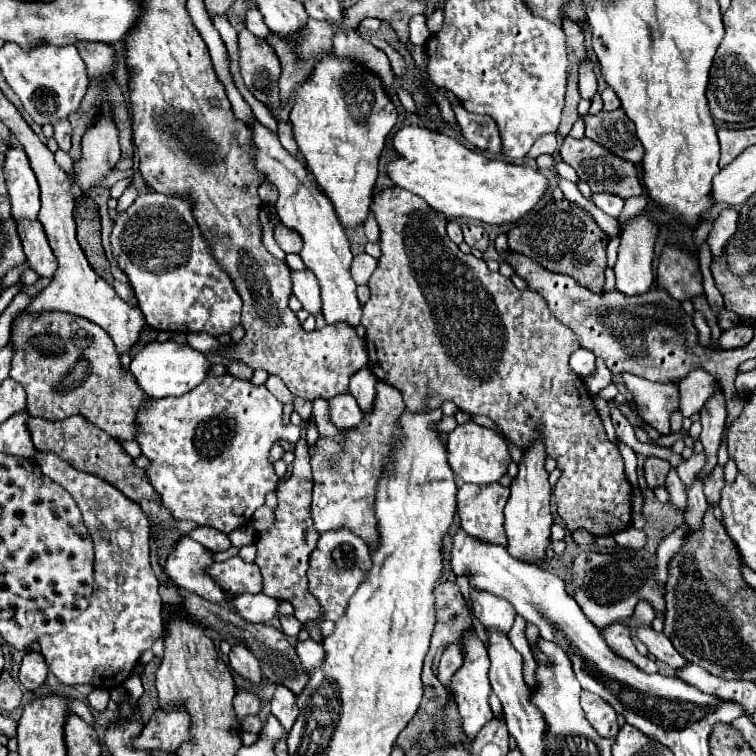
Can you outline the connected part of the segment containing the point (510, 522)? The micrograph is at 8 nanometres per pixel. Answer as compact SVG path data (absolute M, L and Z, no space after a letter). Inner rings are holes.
M536 440L530 448L524 450L524 460L518 466L518 476L510 484L510 498L504 508L504 530L508 538L508 554L516 560L530 562L530 564L542 564L546 560L546 550L550 544L550 526L552 526L552 514L550 514L550 484L548 484L548 472L544 470L544 458L546 452L542 450L542 442Z

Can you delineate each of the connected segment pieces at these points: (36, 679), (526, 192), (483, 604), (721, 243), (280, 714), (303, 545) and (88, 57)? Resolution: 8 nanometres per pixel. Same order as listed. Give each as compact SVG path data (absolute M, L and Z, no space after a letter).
M28 652L24 654L22 666L20 666L20 684L26 690L36 690L44 680L46 680L48 668L44 662L44 656L38 652Z
M404 126L392 136L390 146L400 154L398 160L386 166L386 176L392 186L414 192L448 220L476 220L498 226L516 222L538 204L548 186L538 170L504 160L490 160L436 130Z
M478 590L470 592L470 600L472 600L474 616L484 626L492 626L502 634L508 634L516 612L514 608L510 608L510 604L506 604L506 600L498 600L496 596L490 596L488 592L478 592Z
M733 208L722 210L722 214L714 220L712 230L708 234L708 246L713 257L718 257L722 254L722 248L726 246L726 242L732 238L732 234L736 232L738 226L739 213Z
M278 686L272 696L270 706L272 706L272 714L278 718L282 728L286 728L286 732L290 732L292 724L298 718L298 706L296 706L294 692L290 692L286 686Z
M302 436L296 442L294 448L296 460L292 464L292 474L288 480L280 482L276 488L276 498L278 498L278 506L274 510L276 522L274 526L270 526L268 530L256 532L256 564L262 570L264 576L264 588L262 592L266 596L272 598L282 598L288 600L294 606L294 616L304 624L308 620L322 620L322 606L320 602L310 596L308 592L308 578L306 578L306 570L308 570L308 556L312 554L312 550L316 548L318 542L318 532L310 520L310 500L312 500L312 470L310 470L310 454L308 454L308 446L306 446L306 438Z
M78 42L76 44L82 60L88 66L90 78L112 76L114 70L114 50L102 42Z

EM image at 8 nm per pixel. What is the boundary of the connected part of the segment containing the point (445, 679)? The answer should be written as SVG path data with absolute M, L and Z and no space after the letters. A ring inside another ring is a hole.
M448 644L444 654L442 654L442 660L440 660L440 666L438 666L438 674L436 678L440 680L440 684L444 688L450 688L450 680L456 672L456 668L462 664L462 652L460 652L460 646L458 644Z

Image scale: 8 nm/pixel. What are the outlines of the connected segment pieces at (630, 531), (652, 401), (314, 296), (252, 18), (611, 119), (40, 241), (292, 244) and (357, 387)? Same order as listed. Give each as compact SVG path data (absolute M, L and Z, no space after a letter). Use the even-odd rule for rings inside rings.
M628 527L620 532L616 532L613 537L620 547L633 550L640 550L646 544L645 532L633 527Z
M622 374L624 382L638 404L638 416L660 432L660 436L670 434L670 414L678 410L678 388L676 384L658 384L644 380L634 374Z
M290 270L292 294L302 302L302 308L312 316L320 314L320 288L310 270Z
M248 8L244 24L246 24L246 28L248 28L254 36L260 36L260 38L268 38L268 36L270 36L270 30L266 28L266 24L264 24L262 14L260 14L258 8Z
M622 108L614 112L600 112L596 116L584 116L586 136L596 140L612 154L620 156L626 162L640 164L644 152L642 144L634 132L634 122L622 112Z
M20 218L16 220L16 226L18 226L18 234L20 234L20 240L22 240L22 246L24 246L24 252L32 270L36 270L42 278L52 278L58 262L46 240L42 222Z
M278 222L278 224L274 226L274 238L276 238L276 244L278 244L286 254L290 254L290 252L298 254L298 252L302 250L302 238L298 236L298 232L294 232L292 228L284 226L282 222Z
M362 368L358 370L352 378L350 378L350 394L356 398L360 410L364 414L368 414L374 406L374 398L376 398L376 376L370 372L370 368Z

